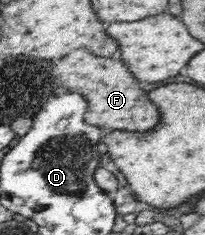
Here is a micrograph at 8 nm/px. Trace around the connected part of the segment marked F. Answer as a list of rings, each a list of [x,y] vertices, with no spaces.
[[[77,49],[65,57],[65,69],[53,69],[53,83],[59,83],[53,96],[79,94],[87,101],[85,123],[89,125],[103,129],[147,131],[161,121],[159,109],[147,99],[147,93],[139,87],[139,83],[133,79],[123,61],[99,59],[91,55],[87,49]]]

